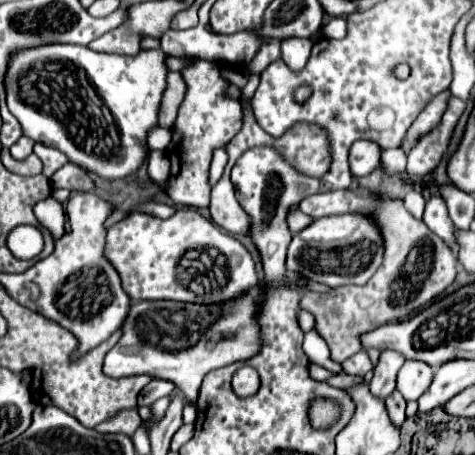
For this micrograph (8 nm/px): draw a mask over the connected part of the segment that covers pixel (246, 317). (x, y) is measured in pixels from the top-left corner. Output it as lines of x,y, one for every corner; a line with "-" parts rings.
258,282
256,286
248,288
244,294
238,298
220,302
220,304
188,304
188,302
174,302
174,300
142,300
134,302
130,308
130,314
124,322
124,334
120,342
106,354
104,358
104,374
112,378
122,378
122,376
134,376
134,374
150,374
154,378
164,378
174,382
182,392
184,400
196,402
200,384
204,376
210,370
222,368
226,364
246,360
250,356
256,356
262,348
262,332
258,324
258,314
260,314
260,302
264,298
264,286

